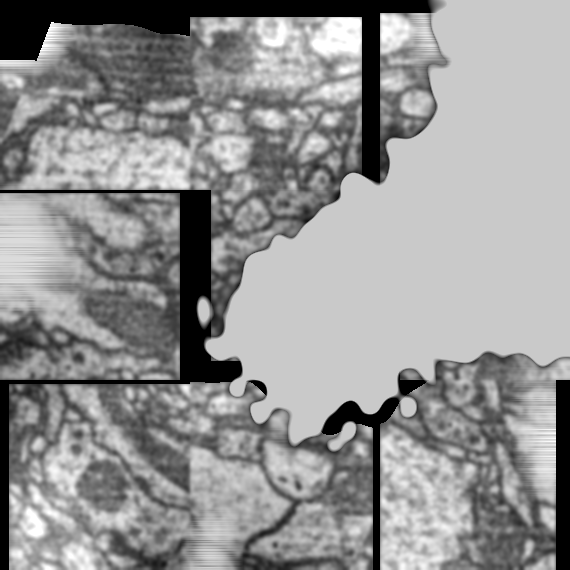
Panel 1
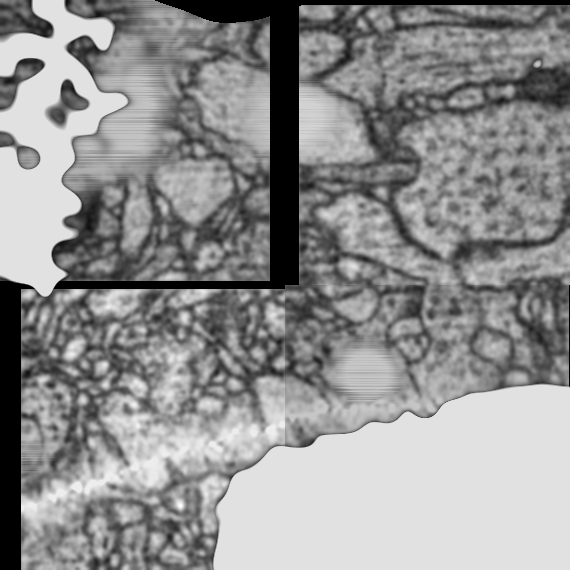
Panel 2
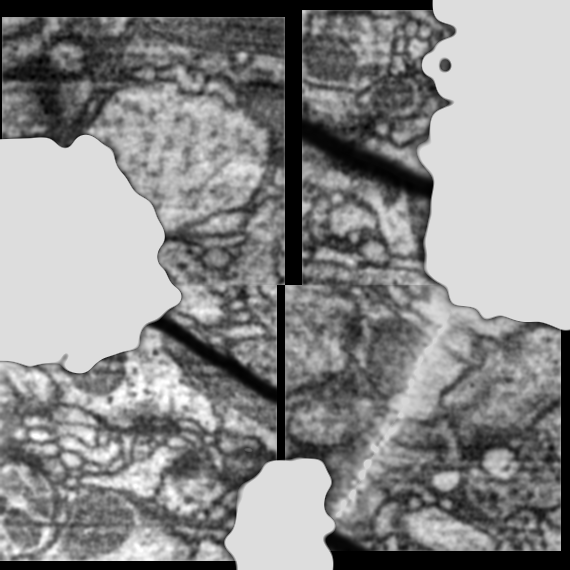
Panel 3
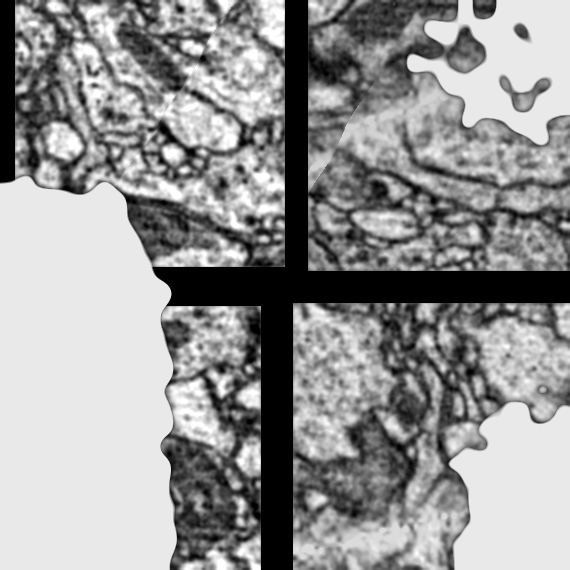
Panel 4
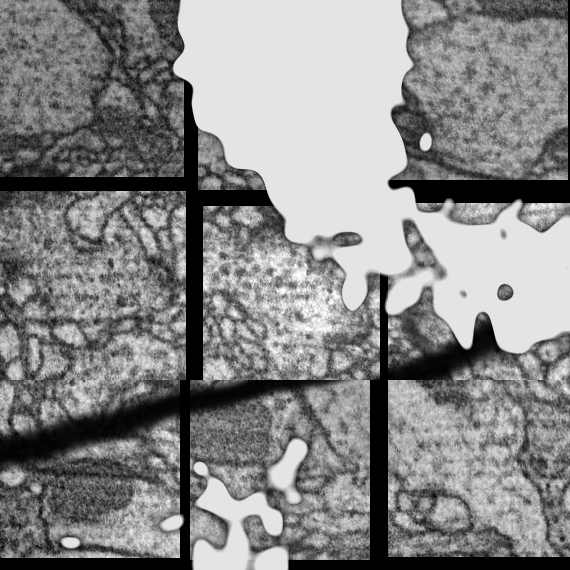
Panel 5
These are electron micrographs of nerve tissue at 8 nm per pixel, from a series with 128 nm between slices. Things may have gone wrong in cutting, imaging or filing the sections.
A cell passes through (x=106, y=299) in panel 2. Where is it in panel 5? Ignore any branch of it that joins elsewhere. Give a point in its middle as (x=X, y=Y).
(x=87, y=217)

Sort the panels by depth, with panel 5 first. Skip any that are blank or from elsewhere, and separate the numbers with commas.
5, 2, 4, 1, 3

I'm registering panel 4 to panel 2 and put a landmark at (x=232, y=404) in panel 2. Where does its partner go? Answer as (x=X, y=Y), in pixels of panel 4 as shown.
(x=243, y=13)

